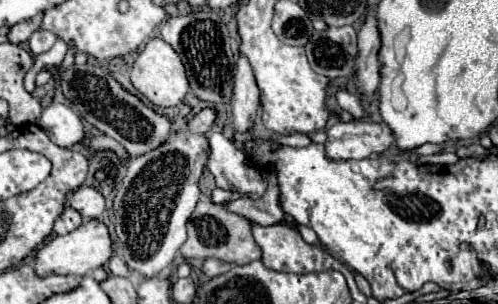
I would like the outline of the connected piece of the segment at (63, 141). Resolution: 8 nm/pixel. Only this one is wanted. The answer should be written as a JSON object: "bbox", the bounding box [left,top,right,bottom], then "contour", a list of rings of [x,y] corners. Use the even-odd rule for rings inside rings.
{"bbox":[36,103,84,147],"contour":[[[62,103],[48,105],[36,125],[40,125],[48,133],[48,137],[60,147],[74,147],[84,141],[82,119]]]}

